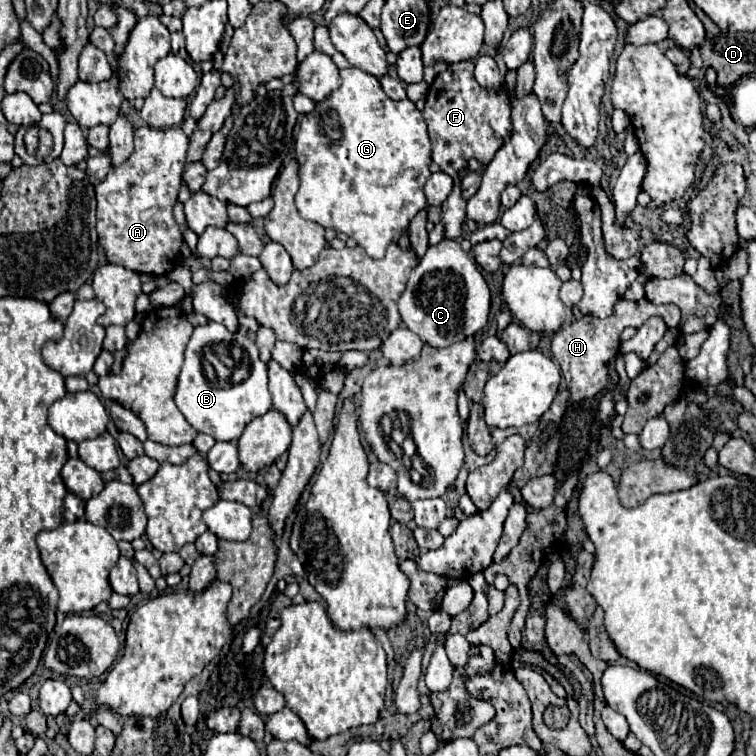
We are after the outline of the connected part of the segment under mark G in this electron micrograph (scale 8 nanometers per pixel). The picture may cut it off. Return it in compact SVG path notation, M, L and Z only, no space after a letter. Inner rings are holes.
M347 68L343 70L341 74L341 86L337 90L333 90L325 102L317 102L315 108L309 112L309 114L303 114L301 116L301 126L299 126L299 134L295 138L295 158L299 162L299 180L301 180L301 186L295 194L295 206L299 210L299 214L305 218L305 220L311 220L311 222L317 222L321 224L323 228L333 228L335 232L343 232L347 234L349 238L353 238L371 258L379 260L385 256L385 250L389 244L397 242L403 234L407 234L409 230L409 222L413 220L413 216L423 210L427 206L427 200L425 200L425 194L423 194L423 186L427 182L427 178L431 176L429 172L429 164L431 164L431 142L429 142L429 136L427 136L427 124L423 120L423 114L417 110L417 106L411 102L411 100L391 100L379 80L359 68Z

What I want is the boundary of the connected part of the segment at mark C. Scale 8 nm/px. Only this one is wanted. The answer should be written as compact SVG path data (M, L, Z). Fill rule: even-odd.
M441 240L411 270L407 288L399 298L399 314L407 328L425 344L443 348L463 340L467 334L477 334L487 324L489 286L475 262L455 240Z

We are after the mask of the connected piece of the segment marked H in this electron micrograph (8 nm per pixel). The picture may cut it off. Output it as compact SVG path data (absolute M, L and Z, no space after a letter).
M645 298L639 302L619 300L615 304L615 312L609 318L601 320L601 318L593 318L593 316L583 316L581 320L575 320L569 326L563 326L559 332L553 334L551 352L561 364L561 374L565 378L567 390L571 392L571 402L581 402L585 398L593 398L597 392L601 392L605 388L605 384L607 384L607 362L619 354L619 336L621 336L623 328L641 326L651 316L663 318L667 328L677 328L681 312L675 304L655 306L655 304L647 302Z

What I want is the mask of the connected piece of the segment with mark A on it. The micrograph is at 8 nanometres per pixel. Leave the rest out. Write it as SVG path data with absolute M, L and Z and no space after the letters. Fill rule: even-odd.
M141 126L135 130L135 150L129 156L129 160L121 166L111 168L107 178L95 186L99 244L105 248L107 260L111 264L119 264L133 272L153 274L153 276L167 276L179 264L181 260L179 250L183 244L183 236L173 218L173 206L177 202L177 194L181 188L187 142L189 138L181 130L181 126L163 128L163 130Z

